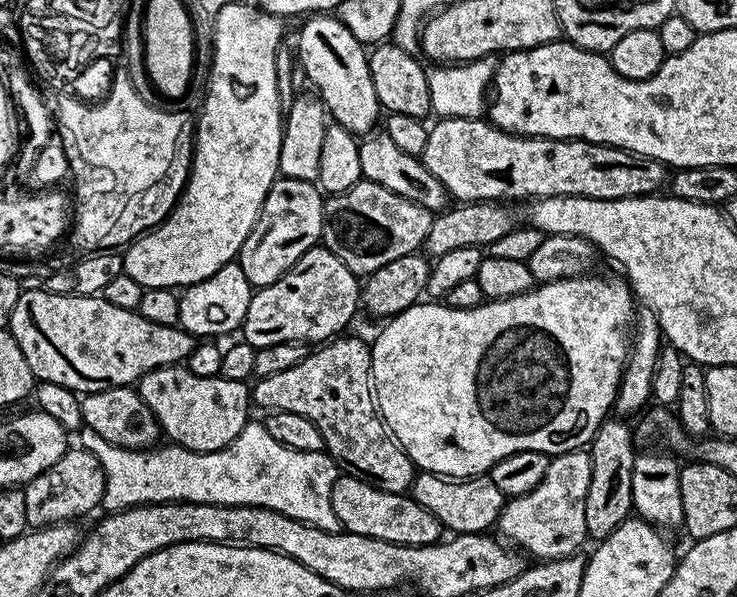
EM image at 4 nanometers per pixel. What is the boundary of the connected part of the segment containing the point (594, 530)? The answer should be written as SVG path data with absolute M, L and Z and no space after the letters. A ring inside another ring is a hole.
M609 418L603 420L598 426L596 431L596 436L592 440L590 445L590 455L592 458L592 473L590 474L590 490L586 490L586 530L588 531L588 536L593 539L593 541L599 542L606 539L610 534L614 534L614 530L618 530L624 524L624 521L629 519L633 515L634 509L632 507L632 471L634 470L634 462L638 455L637 449L632 449L632 444L634 445L634 432L631 427L627 428L624 424L625 421L620 418Z

